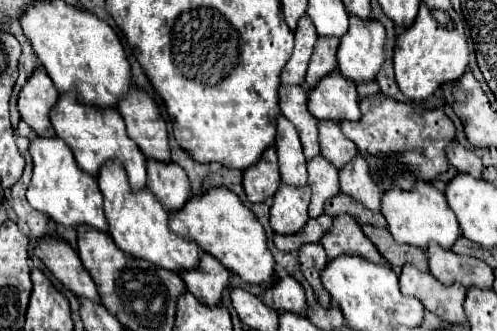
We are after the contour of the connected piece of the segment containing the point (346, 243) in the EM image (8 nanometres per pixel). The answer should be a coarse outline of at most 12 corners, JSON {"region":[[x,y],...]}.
{"region":[[345,213],[321,237],[329,259],[343,253],[387,263]]}

